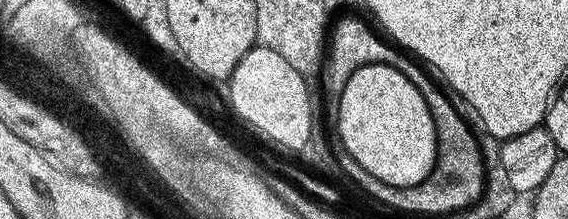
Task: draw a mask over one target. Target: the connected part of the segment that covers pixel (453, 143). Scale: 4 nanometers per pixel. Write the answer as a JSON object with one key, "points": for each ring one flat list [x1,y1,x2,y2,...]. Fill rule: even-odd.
{"points":[[346,16,337,22,335,28,333,25,331,29,325,74,327,70,328,72,324,84,328,113,336,112,341,102,342,89,346,88,346,81,350,80,354,71,371,65,395,67,400,65,411,74,412,82,419,88,420,94,427,102,431,120,435,126,435,136,444,134,444,126,448,126,448,166,440,166,440,170,436,172,436,186,440,186,440,194,448,194,448,186,452,186,452,190,456,190,456,186,468,186,468,190,472,190,472,186,486,187,487,169,482,156,481,143,468,126,468,120,457,112,448,94,444,95,436,90,420,70,421,65,413,57,385,39,380,40,376,36,377,31,370,24,369,26,354,16],[452,170,472,170,472,174,452,174],[448,178,452,178,452,182,448,182]]}

